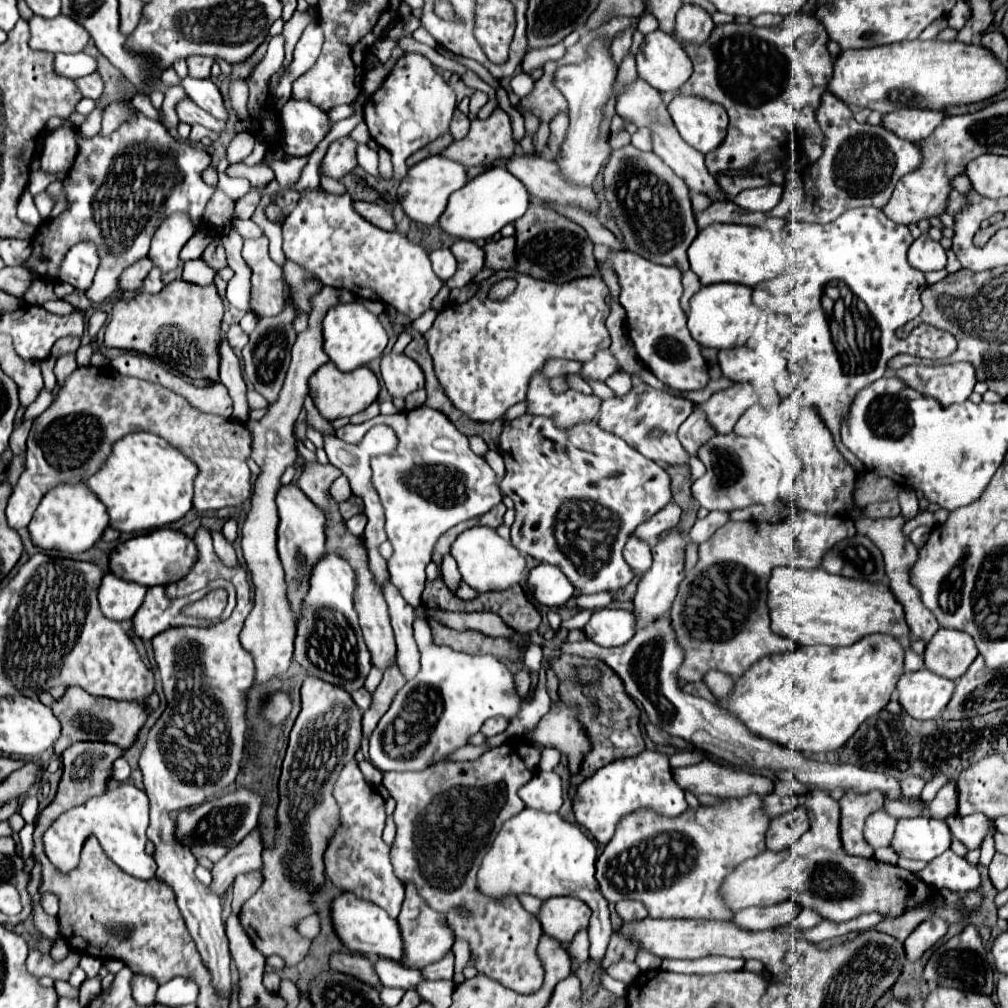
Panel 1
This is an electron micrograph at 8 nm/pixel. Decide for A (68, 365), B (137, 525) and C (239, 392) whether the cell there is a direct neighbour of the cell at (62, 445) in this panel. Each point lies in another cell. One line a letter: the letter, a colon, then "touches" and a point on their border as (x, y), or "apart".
A: touches (68, 377)
B: touches (165, 441)
C: touches (237, 420)

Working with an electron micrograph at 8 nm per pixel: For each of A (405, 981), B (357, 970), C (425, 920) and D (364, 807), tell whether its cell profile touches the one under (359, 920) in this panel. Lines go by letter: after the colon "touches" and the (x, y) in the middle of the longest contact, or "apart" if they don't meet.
A: touches (390, 958)
B: touches (355, 953)
C: touches (401, 939)
D: touches (371, 903)

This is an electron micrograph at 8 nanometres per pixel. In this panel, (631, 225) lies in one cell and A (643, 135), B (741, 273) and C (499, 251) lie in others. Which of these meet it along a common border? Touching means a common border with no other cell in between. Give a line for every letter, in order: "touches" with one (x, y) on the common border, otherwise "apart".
A: touches (640, 149)
B: touches (688, 247)
C: apart

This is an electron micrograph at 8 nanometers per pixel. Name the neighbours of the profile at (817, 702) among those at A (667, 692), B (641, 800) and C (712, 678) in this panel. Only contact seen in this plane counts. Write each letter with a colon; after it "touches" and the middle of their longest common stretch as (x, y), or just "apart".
A: touches (759, 736)
B: apart
C: touches (730, 691)

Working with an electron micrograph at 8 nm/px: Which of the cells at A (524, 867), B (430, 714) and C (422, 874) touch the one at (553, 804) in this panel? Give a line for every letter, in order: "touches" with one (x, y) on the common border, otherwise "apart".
A: touches (541, 810)
B: apart
C: touches (521, 788)

